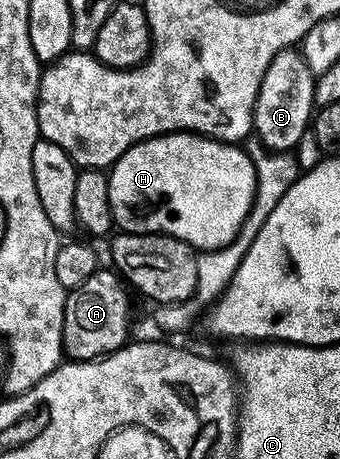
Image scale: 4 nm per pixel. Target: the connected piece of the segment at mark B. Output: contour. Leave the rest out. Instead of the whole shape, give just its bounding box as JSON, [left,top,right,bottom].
[254,48,316,153]

